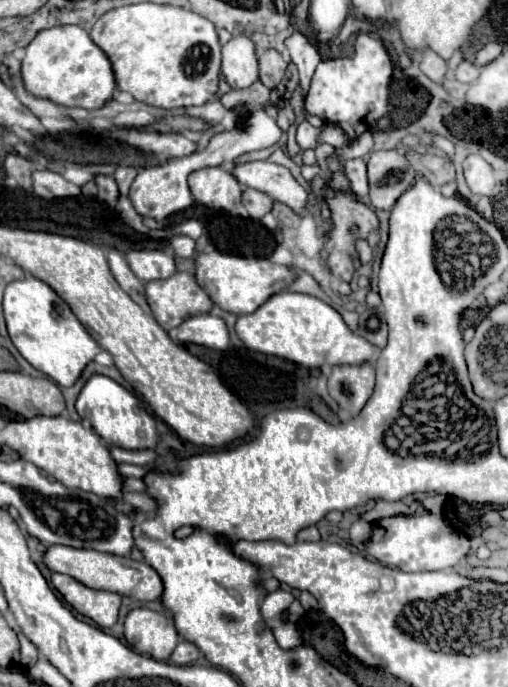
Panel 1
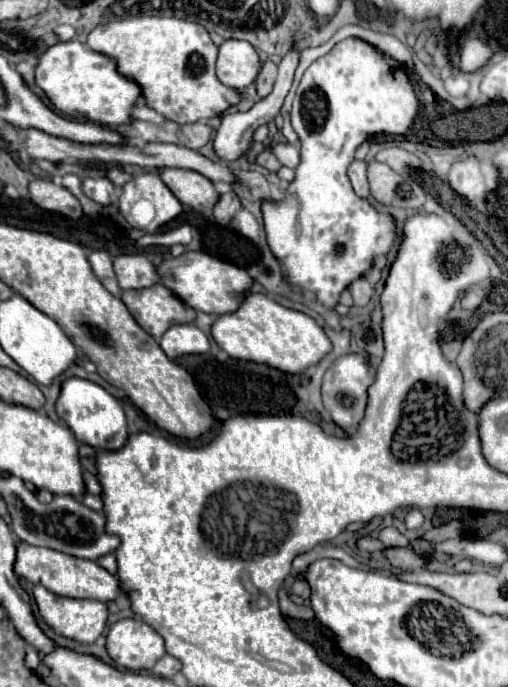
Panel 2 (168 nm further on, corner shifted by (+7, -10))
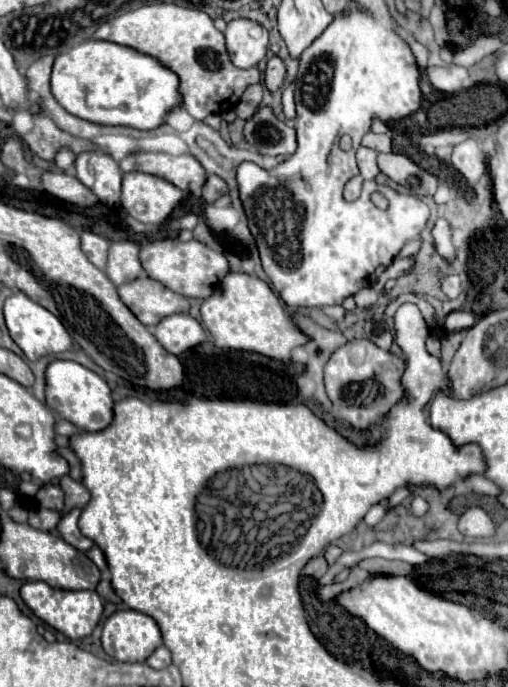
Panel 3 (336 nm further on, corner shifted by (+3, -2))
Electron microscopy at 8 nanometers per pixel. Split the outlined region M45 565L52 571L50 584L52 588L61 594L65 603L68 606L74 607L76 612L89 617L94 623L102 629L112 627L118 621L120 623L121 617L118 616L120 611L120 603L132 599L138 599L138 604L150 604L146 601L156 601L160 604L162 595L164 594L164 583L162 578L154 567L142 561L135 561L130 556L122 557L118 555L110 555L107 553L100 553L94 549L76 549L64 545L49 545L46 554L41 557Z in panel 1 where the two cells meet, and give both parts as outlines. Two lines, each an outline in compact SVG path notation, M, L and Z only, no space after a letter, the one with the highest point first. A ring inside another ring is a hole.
M49 545L46 554L41 559L52 572L70 575L70 577L74 577L74 579L92 589L118 593L118 595L123 596L126 600L128 600L128 597L138 599L140 601L137 602L138 604L150 604L146 601L156 601L157 604L160 604L162 595L164 594L164 583L162 578L158 576L156 569L145 562L135 561L130 556L110 555L94 551L94 549L76 549L64 545Z
M52 572L51 575L52 588L60 593L65 603L74 607L76 612L89 617L102 629L112 627L116 621L120 623L121 617L118 616L118 611L120 603L125 602L123 596L86 587L74 577L64 573Z

